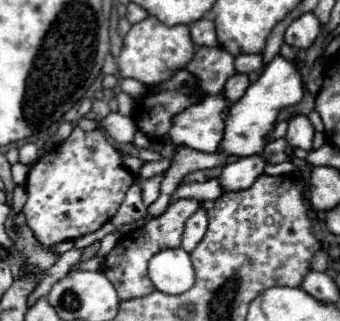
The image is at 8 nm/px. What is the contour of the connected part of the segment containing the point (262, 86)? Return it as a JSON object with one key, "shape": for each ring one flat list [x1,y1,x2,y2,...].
{"shape":[[275,57,263,69,261,77,247,87,245,95,239,101,227,105,225,131,223,131,223,139,221,139,221,145,217,151,225,153,225,155,235,155,235,157,261,155,267,145,267,135,277,121,279,109,299,103,301,97,303,97,303,85,301,85,301,75,297,73,297,67,293,65,293,61]]}

